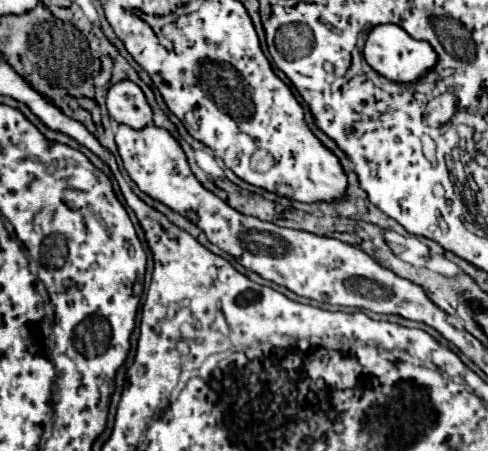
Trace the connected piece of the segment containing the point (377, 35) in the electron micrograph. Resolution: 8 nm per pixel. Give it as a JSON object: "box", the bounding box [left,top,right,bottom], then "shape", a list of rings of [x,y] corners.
{"box":[364,23,438,83],"shape":[[[394,23],[376,25],[368,33],[366,47],[364,47],[364,59],[378,75],[390,81],[396,81],[396,83],[416,83],[422,77],[426,77],[428,71],[438,63],[438,55],[430,43],[416,41],[400,25],[394,25]]]}

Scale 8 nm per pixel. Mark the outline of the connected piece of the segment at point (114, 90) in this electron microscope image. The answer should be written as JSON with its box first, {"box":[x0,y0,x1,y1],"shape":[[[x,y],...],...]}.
{"box":[108,81,152,129],"shape":[[[120,81],[108,91],[108,113],[116,123],[132,129],[144,129],[152,125],[152,109],[138,85],[132,81]]]}

